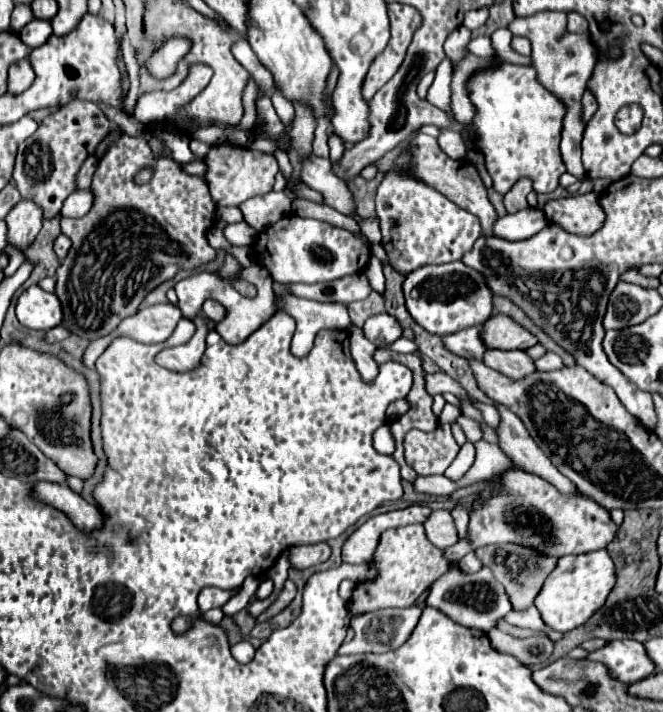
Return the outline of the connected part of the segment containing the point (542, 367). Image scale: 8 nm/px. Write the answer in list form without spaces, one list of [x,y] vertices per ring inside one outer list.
[[[547,353],[545,357],[537,359],[535,365],[537,365],[539,371],[555,371],[555,369],[563,367],[563,359],[557,353]]]

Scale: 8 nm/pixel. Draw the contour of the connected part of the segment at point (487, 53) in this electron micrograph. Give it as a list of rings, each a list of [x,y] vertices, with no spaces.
[[[475,37],[471,41],[471,49],[473,49],[471,53],[479,55],[479,57],[493,57],[495,55],[495,49],[493,49],[489,37]]]

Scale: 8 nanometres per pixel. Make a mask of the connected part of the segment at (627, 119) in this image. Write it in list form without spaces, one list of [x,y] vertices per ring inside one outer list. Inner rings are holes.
[[[625,105],[619,109],[615,117],[615,125],[619,127],[621,133],[633,133],[635,125],[641,123],[641,105]]]

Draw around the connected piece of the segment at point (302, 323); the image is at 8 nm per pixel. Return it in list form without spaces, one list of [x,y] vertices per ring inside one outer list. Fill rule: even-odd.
[[[285,295],[275,299],[275,305],[285,305],[285,309],[289,309],[289,315],[293,315],[293,319],[297,321],[295,336],[291,343],[291,352],[296,357],[304,357],[311,351],[317,331],[345,331],[351,327],[347,303],[319,303],[295,295]]]

